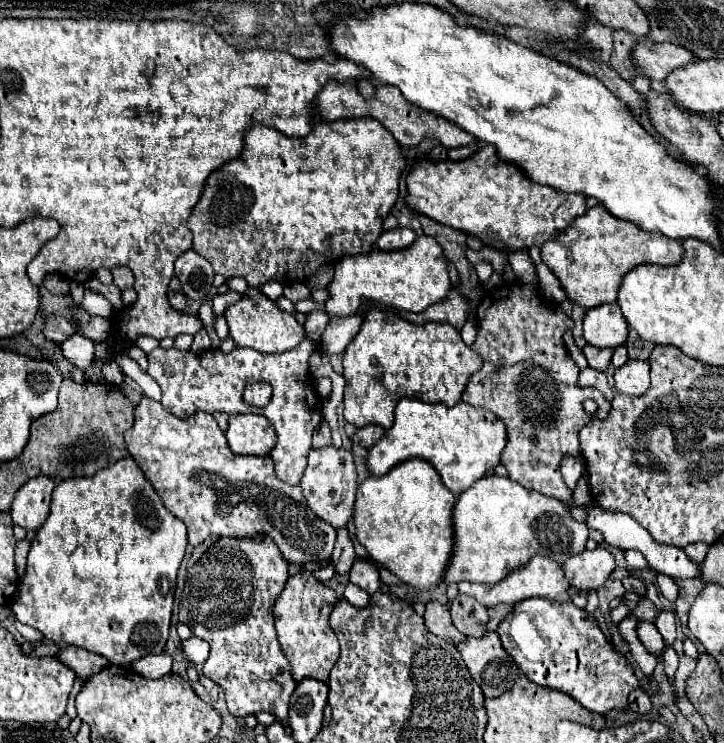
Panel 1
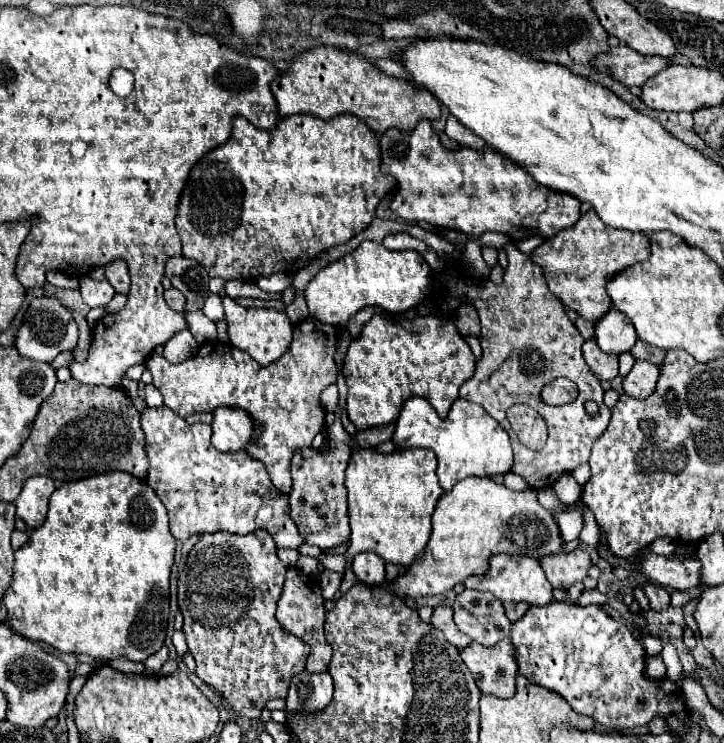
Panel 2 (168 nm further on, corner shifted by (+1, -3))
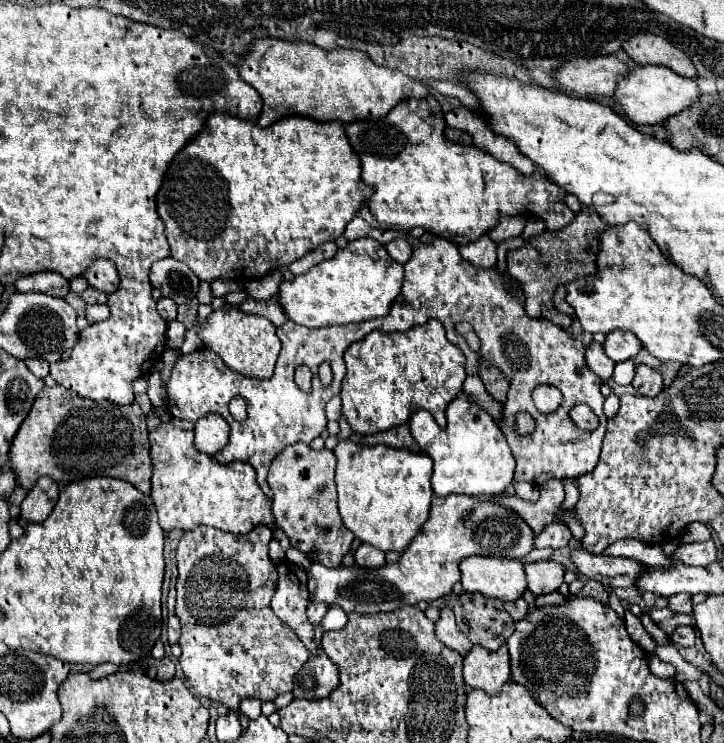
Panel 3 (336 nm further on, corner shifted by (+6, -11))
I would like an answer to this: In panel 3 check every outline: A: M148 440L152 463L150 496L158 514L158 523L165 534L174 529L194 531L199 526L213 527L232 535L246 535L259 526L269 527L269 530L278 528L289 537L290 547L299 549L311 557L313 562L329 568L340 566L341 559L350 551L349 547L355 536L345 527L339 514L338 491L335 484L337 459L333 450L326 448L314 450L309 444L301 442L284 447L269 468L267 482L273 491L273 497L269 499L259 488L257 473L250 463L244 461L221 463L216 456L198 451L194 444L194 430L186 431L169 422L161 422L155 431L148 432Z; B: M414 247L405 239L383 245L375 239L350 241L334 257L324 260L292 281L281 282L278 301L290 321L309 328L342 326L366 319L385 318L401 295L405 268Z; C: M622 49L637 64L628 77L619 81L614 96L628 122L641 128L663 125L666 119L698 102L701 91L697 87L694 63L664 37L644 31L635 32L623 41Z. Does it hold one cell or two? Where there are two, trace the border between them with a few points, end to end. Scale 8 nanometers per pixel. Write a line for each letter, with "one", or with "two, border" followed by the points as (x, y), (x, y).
A: two, border (272, 499), (271, 512), (278, 527)
B: two, border (384, 245), (386, 252), (395, 261), (403, 264)
C: two, border (637, 65), (660, 64), (668, 66), (680, 75), (695, 79)

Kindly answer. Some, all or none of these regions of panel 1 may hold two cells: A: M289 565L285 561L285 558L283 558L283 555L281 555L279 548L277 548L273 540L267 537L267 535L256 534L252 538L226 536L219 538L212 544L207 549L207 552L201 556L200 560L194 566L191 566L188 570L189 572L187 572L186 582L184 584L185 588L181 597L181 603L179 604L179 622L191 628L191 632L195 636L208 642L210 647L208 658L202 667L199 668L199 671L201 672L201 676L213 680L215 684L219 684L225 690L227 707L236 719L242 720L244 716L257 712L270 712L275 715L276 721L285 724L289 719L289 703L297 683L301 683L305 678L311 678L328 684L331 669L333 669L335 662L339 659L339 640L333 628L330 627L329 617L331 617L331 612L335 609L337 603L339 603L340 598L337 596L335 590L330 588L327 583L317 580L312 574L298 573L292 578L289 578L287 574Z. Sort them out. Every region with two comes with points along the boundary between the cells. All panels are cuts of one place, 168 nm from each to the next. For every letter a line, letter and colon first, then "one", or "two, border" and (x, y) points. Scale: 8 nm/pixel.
A: two, border (288, 577), (272, 606), (271, 613), (276, 639), (296, 683)

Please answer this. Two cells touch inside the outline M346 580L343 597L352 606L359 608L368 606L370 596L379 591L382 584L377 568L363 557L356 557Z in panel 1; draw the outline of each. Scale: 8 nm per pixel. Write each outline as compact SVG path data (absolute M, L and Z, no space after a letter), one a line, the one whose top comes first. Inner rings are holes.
M356 557L351 571L346 576L346 580L358 586L361 590L365 590L370 595L379 591L379 586L382 584L377 568L363 557Z
M346 581L346 587L343 593L343 597L347 600L352 606L359 608L366 608L370 603L370 594L361 590L358 586L355 586L350 581Z

